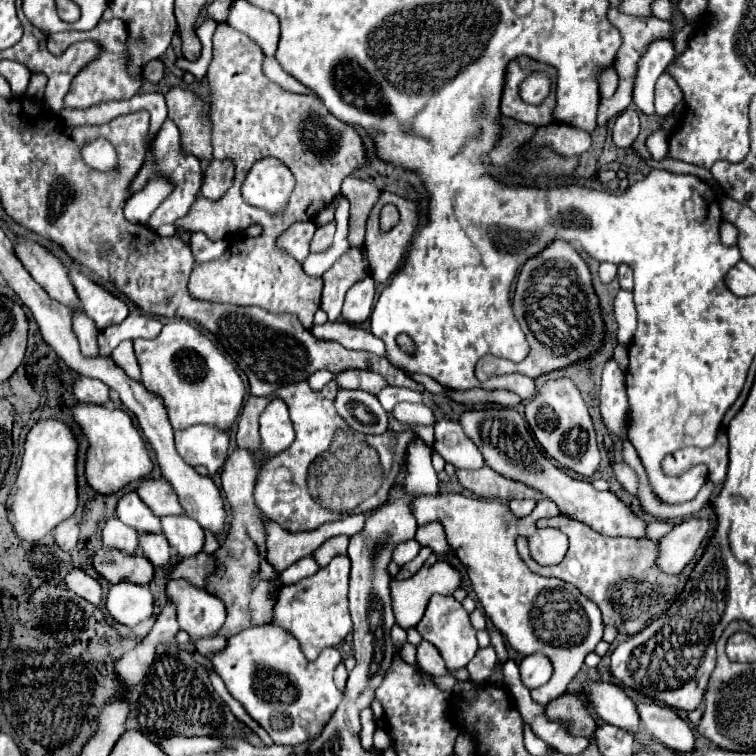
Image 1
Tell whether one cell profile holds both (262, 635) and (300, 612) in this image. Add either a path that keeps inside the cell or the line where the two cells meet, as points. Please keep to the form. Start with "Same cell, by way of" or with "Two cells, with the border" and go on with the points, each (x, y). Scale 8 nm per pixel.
Two cells, with the border (269, 625), (283, 628), (292, 636), (295, 636), (304, 656), (309, 661), (316, 660), (322, 653), (322, 650), (326, 648), (340, 648)

